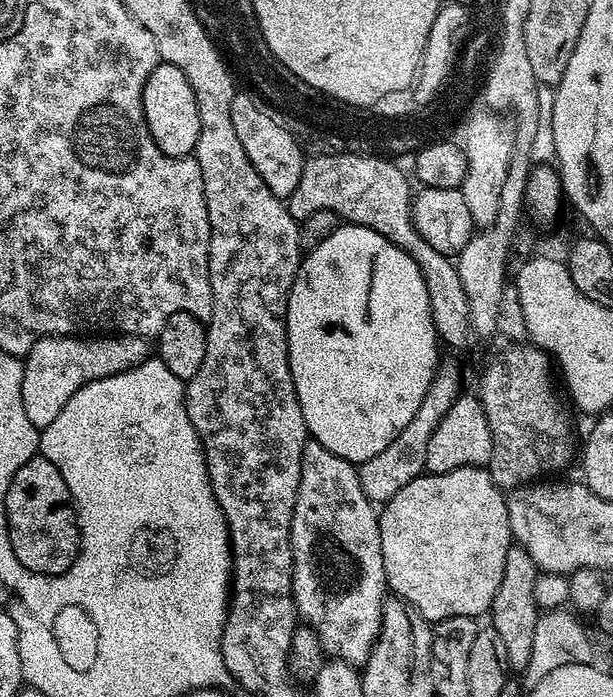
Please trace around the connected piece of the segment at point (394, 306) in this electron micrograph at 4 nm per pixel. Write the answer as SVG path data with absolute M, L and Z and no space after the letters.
M341 223L334 232L320 243L320 247L311 249L300 261L300 269L292 283L288 295L288 361L290 374L294 378L294 390L298 394L298 406L302 406L302 418L308 427L309 437L317 440L322 446L330 450L330 454L338 454L351 464L357 466L365 464L368 457L382 454L406 426L410 426L410 418L422 406L422 398L426 398L426 390L430 390L430 382L436 376L436 370L441 363L441 345L436 335L436 323L432 317L432 307L424 275L415 258L406 254L394 242L389 240L385 244L352 244L352 224Z

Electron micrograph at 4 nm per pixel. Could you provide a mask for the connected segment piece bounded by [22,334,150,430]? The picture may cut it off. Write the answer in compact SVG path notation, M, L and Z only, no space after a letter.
M104 334L99 338L43 336L22 360L22 414L36 430L50 426L50 422L62 414L62 406L70 402L79 388L98 378L110 378L119 372L126 372L149 359L148 344L149 341L143 337L119 334Z

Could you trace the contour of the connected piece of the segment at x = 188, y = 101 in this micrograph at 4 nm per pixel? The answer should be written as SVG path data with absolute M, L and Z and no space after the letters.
M157 64L156 69L146 78L146 86L142 94L146 126L162 154L167 156L191 156L195 153L198 134L200 133L200 119L198 118L198 102L194 98L194 90L178 70L178 66Z

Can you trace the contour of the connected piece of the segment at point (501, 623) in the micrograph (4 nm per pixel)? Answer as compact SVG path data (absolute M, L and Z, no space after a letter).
M519 546L512 547L506 554L506 567L502 569L502 582L498 582L498 594L490 609L490 627L498 630L502 642L506 642L506 658L509 669L527 669L530 662L530 650L534 650L534 626L538 626L541 609L534 602L534 582L538 569L534 558L526 554Z

